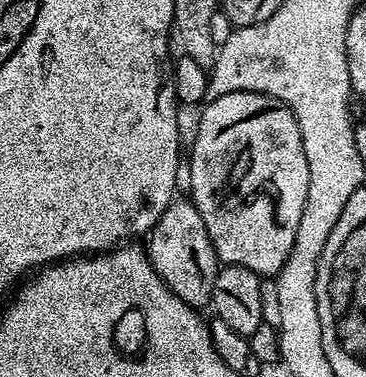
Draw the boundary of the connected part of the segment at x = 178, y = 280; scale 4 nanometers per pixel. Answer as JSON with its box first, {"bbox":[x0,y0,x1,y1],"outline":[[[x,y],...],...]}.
{"bbox":[145,199,221,309],"outline":[[[190,199],[172,200],[151,229],[149,239],[151,241],[145,244],[145,251],[153,270],[163,279],[163,285],[190,308],[206,309],[210,305],[213,282],[221,265],[209,238],[209,230],[205,230],[205,222],[201,222],[201,214]]]}

